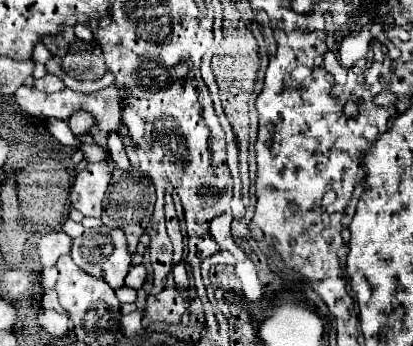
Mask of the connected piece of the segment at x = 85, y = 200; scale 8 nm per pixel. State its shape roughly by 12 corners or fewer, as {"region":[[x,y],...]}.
{"region":[[115,161],[89,163],[75,177],[71,205],[101,217]]}

